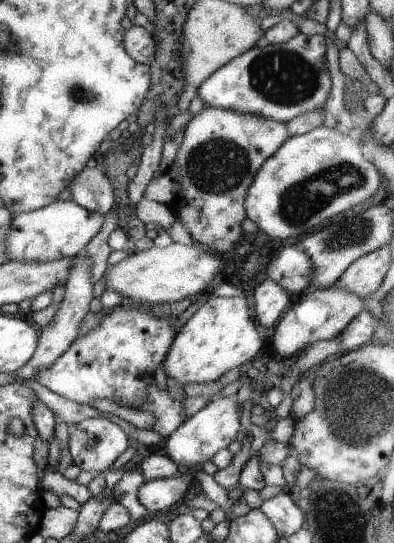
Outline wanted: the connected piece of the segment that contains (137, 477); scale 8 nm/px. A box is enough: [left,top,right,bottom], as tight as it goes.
[113,468,150,520]

